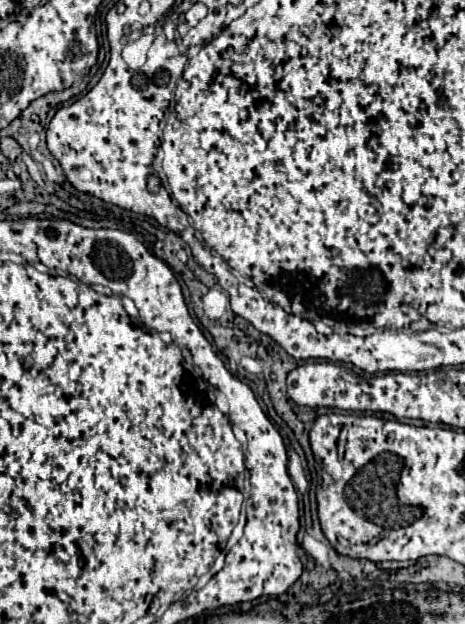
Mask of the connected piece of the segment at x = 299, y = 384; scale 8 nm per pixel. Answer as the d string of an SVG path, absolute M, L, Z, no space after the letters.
M316 361L294 368L288 374L288 396L308 408L342 408L358 410L358 376L348 374L346 368L330 361Z

